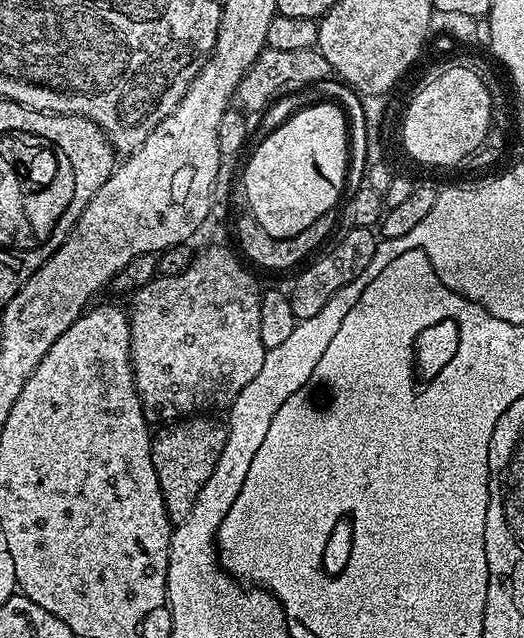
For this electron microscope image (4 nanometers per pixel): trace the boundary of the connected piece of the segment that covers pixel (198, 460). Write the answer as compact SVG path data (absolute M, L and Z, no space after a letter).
M196 414L190 418L180 418L154 433L151 442L151 461L153 470L157 470L157 482L161 486L161 494L165 502L167 516L172 525L184 524L193 514L193 506L221 454L225 450L227 428L219 425L215 418L207 414Z

